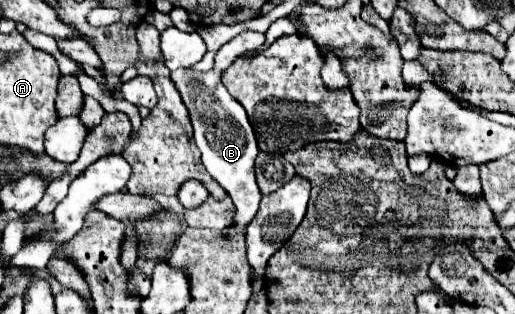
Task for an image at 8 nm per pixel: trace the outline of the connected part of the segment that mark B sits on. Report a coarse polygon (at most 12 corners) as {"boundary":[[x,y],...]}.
{"boundary":[[244,31],[214,67],[172,71],[208,173],[244,229],[258,211],[260,153],[244,107],[222,83],[236,57],[262,47]]}

